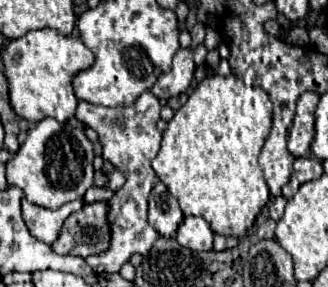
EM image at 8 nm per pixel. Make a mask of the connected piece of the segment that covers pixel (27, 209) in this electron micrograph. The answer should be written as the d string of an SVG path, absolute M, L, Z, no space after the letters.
M22 199L22 215L24 215L24 221L26 221L30 233L36 239L52 245L56 241L66 217L70 213L78 211L82 205L84 205L84 199L76 199L58 209L46 209L46 207L40 207L40 205L34 205L34 203Z

